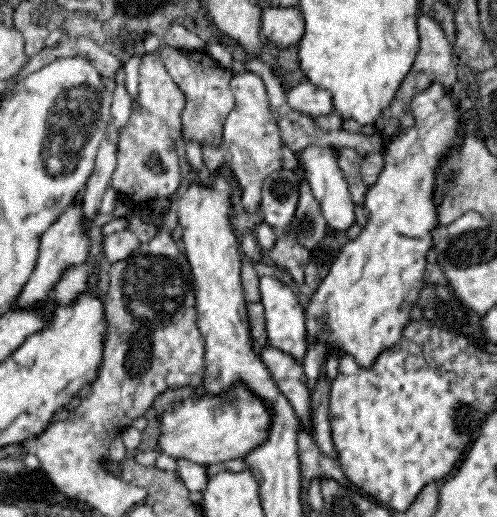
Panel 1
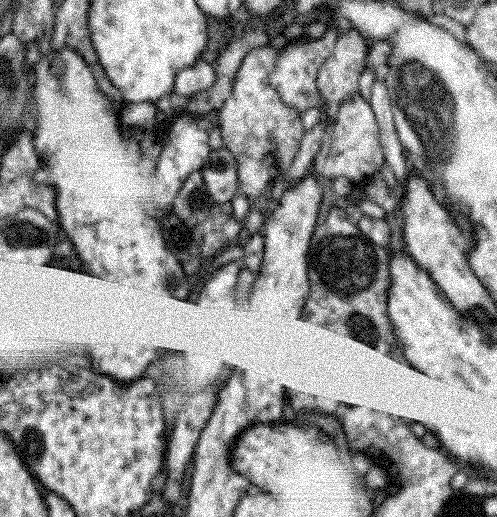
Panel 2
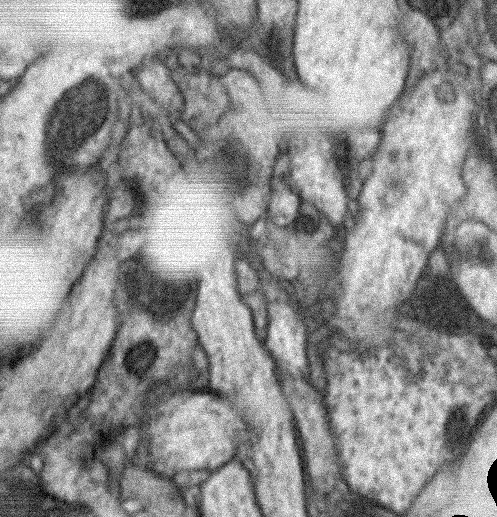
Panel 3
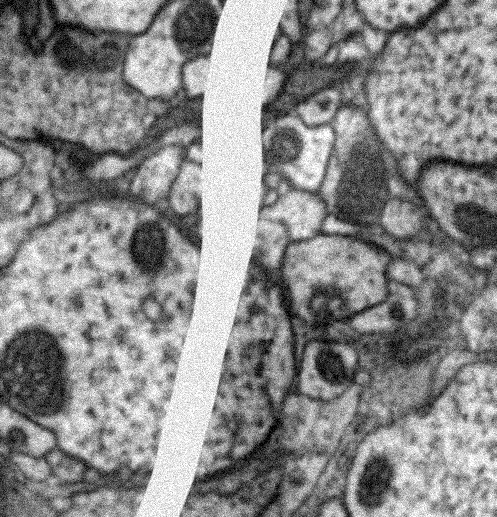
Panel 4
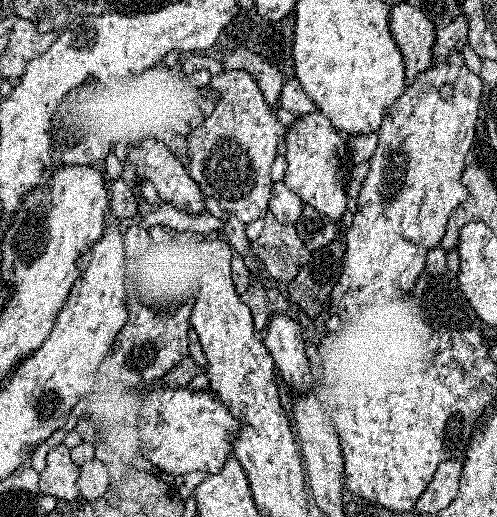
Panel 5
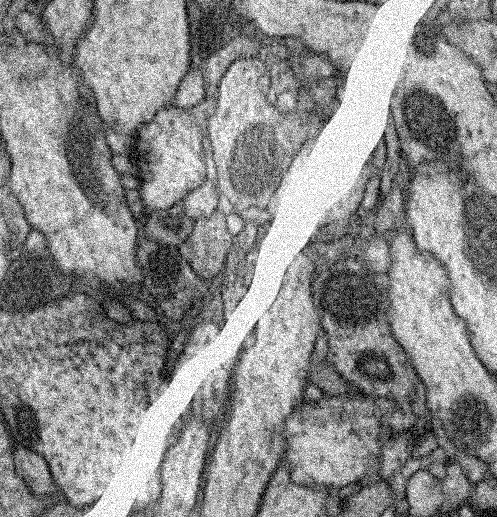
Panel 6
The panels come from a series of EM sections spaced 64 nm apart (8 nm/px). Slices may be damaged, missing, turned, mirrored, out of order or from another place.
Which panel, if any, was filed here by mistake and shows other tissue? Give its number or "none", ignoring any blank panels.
4

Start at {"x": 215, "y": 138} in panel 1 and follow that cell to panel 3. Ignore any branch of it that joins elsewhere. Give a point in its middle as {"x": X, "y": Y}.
{"x": 204, "y": 101}

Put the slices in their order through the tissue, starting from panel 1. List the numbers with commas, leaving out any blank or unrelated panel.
1, 2, 3, 5, 6

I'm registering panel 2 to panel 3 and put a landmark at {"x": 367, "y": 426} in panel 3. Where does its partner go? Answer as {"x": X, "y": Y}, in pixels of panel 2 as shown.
{"x": 124, "y": 449}

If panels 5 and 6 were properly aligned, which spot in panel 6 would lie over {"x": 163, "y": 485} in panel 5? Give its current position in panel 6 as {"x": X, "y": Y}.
{"x": 351, "y": 496}

